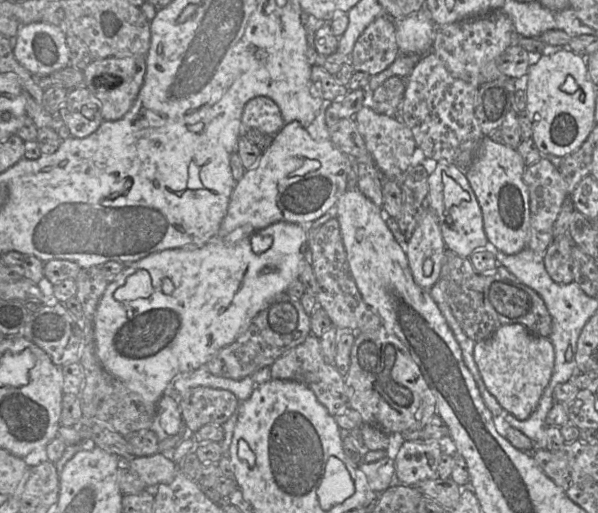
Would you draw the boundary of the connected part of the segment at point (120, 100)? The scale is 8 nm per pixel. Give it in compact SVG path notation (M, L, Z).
M146 56L92 59L83 70L84 86L100 104L103 120L118 121L128 113L143 85L145 73Z

